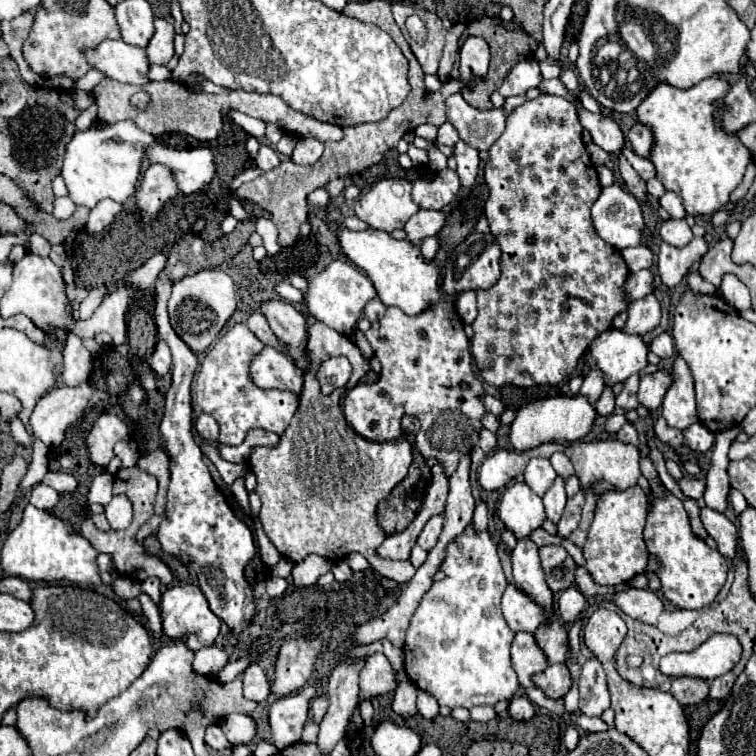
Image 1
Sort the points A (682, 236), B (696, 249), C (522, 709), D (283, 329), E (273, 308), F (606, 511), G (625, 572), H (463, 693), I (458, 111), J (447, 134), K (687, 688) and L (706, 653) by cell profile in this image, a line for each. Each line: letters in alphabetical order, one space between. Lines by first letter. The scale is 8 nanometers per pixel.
A
B
C
D E
F G
H
I
J
K
L

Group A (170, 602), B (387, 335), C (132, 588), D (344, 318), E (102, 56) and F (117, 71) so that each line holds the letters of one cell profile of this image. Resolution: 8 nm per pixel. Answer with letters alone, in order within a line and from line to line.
A
B
C
D
E F

